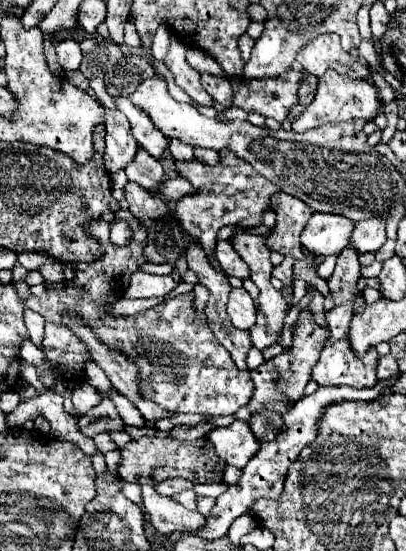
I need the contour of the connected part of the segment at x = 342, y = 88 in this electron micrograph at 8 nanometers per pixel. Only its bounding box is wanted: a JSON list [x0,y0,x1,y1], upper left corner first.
[293,70,381,132]

